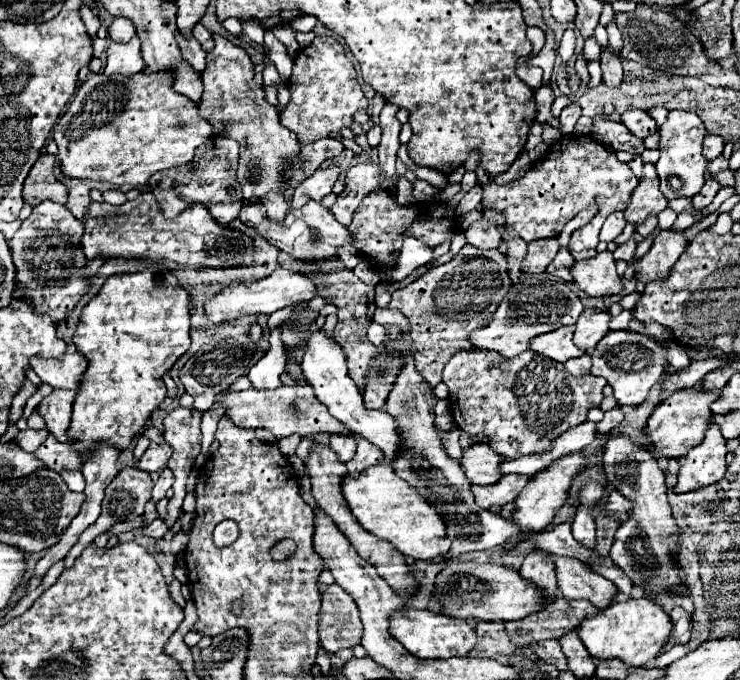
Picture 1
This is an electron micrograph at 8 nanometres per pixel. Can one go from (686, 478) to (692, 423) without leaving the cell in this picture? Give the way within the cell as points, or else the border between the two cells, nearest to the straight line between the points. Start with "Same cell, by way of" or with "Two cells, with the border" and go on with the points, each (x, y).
Two cells, with the border (679, 460), (681, 457), (683, 457), (683, 455), (686, 455), (691, 449), (693, 449), (693, 447), (696, 447), (699, 443), (701, 443), (711, 423)

